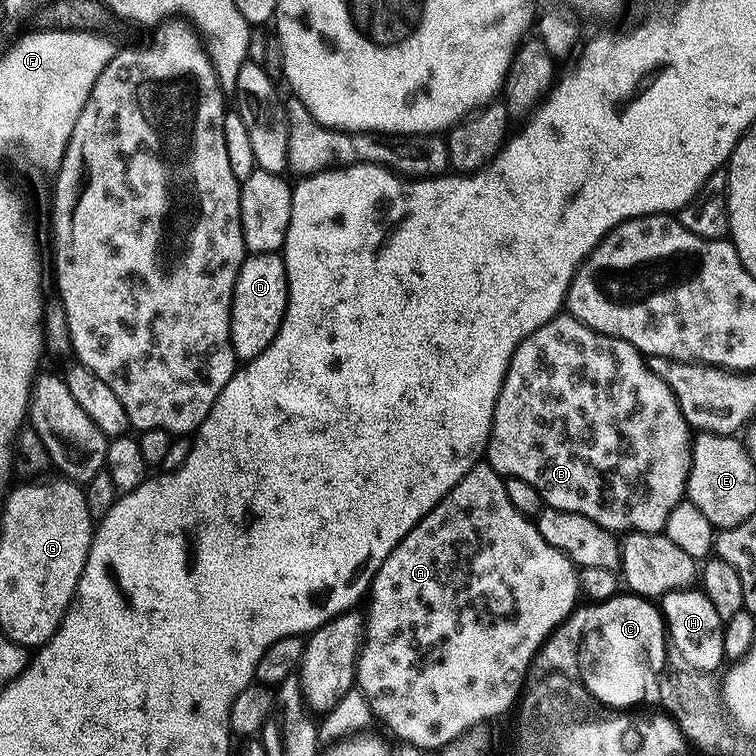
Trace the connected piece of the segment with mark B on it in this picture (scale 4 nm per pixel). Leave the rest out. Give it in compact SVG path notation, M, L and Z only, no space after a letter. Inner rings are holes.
M561 314L555 316L550 322L538 326L538 330L531 332L514 350L512 361L506 370L494 406L492 429L486 449L486 463L500 476L505 478L513 476L522 478L522 482L530 482L530 486L534 486L534 490L538 490L538 494L542 494L547 507L582 514L586 518L598 522L598 526L608 529L613 534L663 533L666 518L670 518L670 510L674 510L674 506L678 506L678 502L685 499L686 496L688 471L692 466L693 439L693 429L688 427L688 422L682 414L670 386L666 386L666 382L662 382L662 378L658 378L658 374L654 374L654 370L649 366L643 352L640 352L630 342L596 332L594 329L586 327L581 320Z

